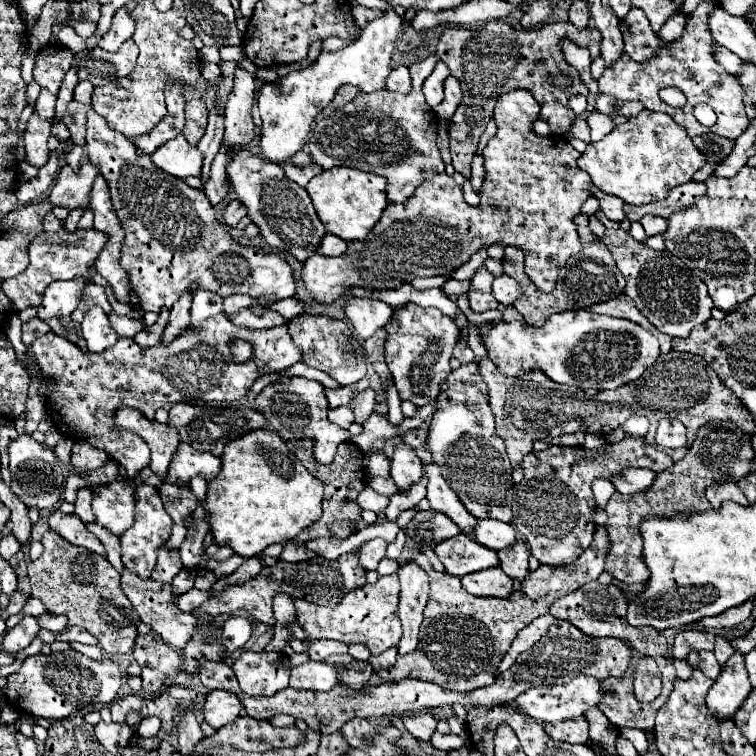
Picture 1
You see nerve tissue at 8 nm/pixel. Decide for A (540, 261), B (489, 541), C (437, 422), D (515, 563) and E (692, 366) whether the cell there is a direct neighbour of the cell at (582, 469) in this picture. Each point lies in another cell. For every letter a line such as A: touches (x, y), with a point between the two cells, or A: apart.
A: apart
B: touches (515, 528)
C: touches (511, 504)
D: touches (527, 545)
E: touches (659, 450)

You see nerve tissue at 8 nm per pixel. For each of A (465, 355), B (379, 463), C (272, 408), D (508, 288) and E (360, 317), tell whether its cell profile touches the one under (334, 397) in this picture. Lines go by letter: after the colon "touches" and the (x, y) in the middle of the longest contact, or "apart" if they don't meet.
A: apart
B: apart
C: touches (326, 398)
D: apart
E: apart

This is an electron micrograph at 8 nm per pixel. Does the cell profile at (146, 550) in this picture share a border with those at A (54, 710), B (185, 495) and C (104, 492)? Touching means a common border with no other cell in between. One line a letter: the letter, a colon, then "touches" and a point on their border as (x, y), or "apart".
A: apart
B: touches (166, 512)
C: touches (133, 511)

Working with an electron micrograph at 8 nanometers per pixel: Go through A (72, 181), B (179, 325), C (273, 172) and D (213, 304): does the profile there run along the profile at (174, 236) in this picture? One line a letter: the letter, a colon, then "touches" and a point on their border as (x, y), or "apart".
A: touches (95, 165)
B: touches (184, 292)
C: touches (281, 251)
D: touches (212, 290)

